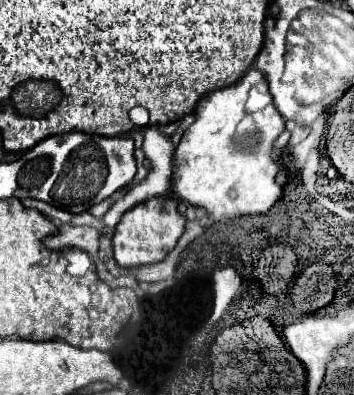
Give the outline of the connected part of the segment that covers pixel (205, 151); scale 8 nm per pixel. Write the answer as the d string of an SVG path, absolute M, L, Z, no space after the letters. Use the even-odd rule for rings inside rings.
M251 68L237 84L207 94L197 104L195 122L175 150L173 194L187 204L205 208L215 220L269 212L283 192L275 182L279 164L271 160L271 146L283 128L285 120L273 106L265 74L257 68ZM245 116L253 118L253 130L261 130L253 146L237 146L233 140L233 130Z

